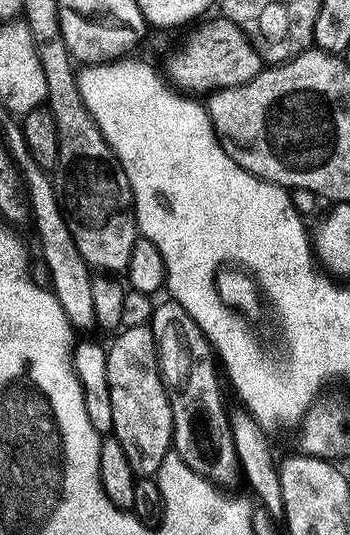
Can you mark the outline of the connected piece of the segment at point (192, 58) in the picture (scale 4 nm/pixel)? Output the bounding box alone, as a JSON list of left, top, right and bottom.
[169,17,263,93]

